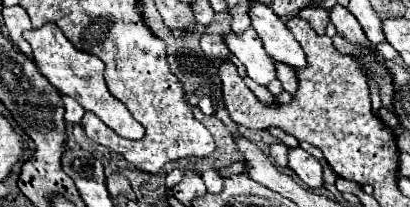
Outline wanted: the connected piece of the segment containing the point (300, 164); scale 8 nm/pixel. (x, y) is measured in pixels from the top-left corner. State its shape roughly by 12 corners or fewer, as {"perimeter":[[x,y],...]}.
{"perimeter":[[302,147],[288,149],[288,167],[308,185],[320,187],[322,165]]}

